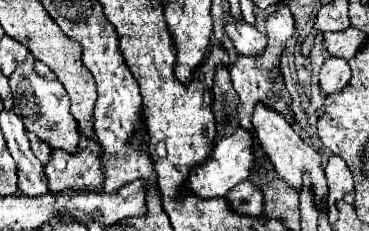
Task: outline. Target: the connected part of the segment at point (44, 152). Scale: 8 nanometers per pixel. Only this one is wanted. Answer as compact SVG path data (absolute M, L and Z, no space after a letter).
M28 135L30 137L30 143L32 143L32 151L34 151L34 155L42 161L42 165L50 159L50 155L52 155L52 149L48 147L48 145L44 145L44 141L40 141L36 135Z

